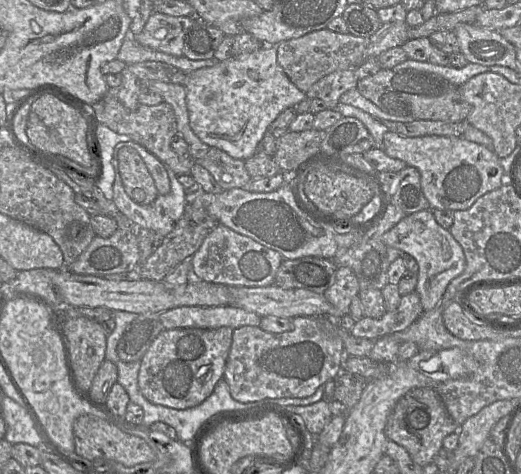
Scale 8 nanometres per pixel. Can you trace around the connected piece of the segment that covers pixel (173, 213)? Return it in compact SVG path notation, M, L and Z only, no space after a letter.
M164 164L170 180L170 192L159 194L150 205L139 205L129 198L123 187L120 172L115 173L112 201L136 228L155 231L161 237L168 235L181 218L187 204L186 192L177 175Z

